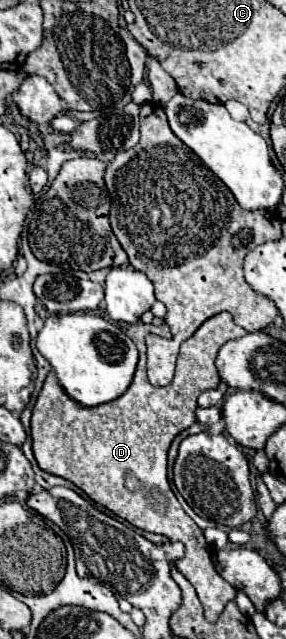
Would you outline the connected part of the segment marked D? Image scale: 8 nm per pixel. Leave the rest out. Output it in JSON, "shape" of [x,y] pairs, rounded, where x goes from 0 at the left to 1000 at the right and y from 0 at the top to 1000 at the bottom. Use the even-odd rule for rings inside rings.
{"shape":[[[769,488],[727,498],[657,532],[636,535],[615,585],[594,604],[538,607],[510,592],[510,526],[559,523],[598,529],[580,507],[538,510],[476,504],[455,507],[441,523],[490,548],[483,576],[455,607],[392,629],[350,635],[287,635],[252,626],[196,585],[175,582],[126,626],[112,648],[112,701],[133,729],[175,742],[217,745],[294,767],[329,786],[357,789],[406,808],[510,829],[573,836],[594,845],[629,845],[650,854],[650,870],[615,879],[615,889],[671,911],[685,930],[713,948],[727,973],[755,973],[790,942],[825,936],[825,920],[776,908],[734,876],[734,854],[713,845],[706,829],[629,795],[587,748],[580,748],[580,710],[622,676],[685,660],[692,620],[713,610],[755,607],[769,598],[755,576],[755,554],[776,538],[860,523],[853,513],[811,504],[797,488]]]}

